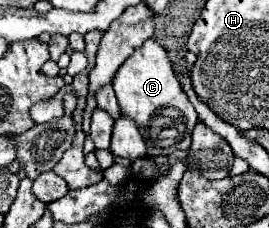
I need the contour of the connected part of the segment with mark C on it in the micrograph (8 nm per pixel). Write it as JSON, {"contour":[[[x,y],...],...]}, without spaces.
{"contour":[[[147,39],[135,53],[119,67],[113,89],[121,107],[121,113],[135,121],[139,127],[139,133],[145,141],[147,155],[169,155],[177,149],[189,149],[191,147],[191,133],[197,123],[197,111],[189,103],[175,71],[173,63],[167,55],[167,51],[155,41]]]}

